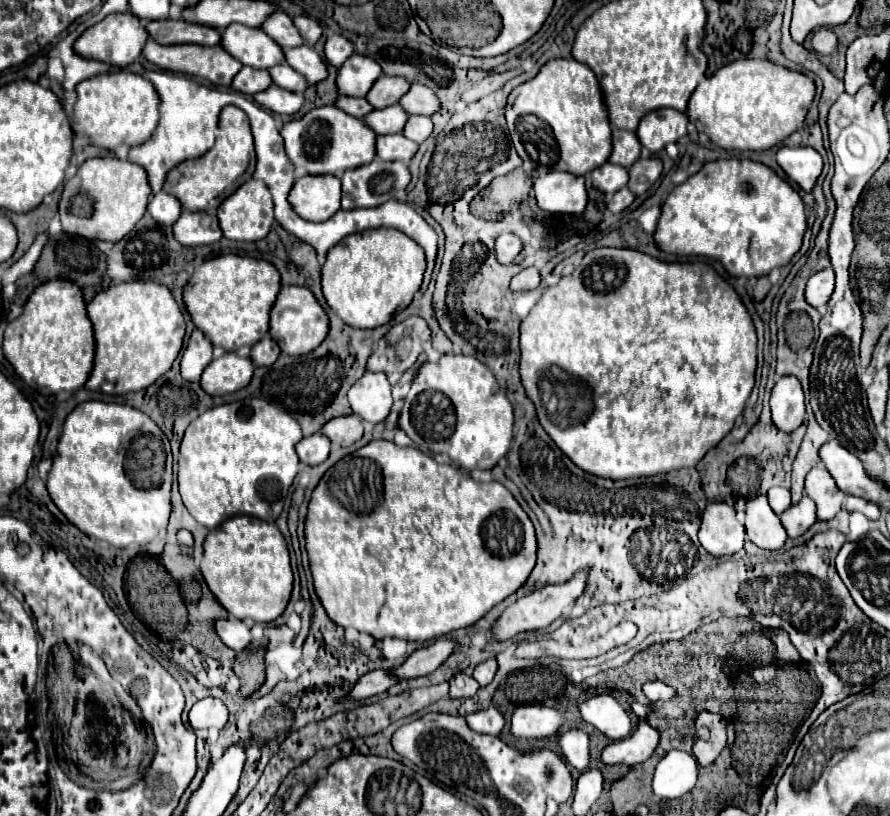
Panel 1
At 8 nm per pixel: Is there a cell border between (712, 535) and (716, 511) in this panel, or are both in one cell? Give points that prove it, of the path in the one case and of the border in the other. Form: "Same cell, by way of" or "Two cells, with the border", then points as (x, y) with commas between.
Same cell, by way of (714, 523)

